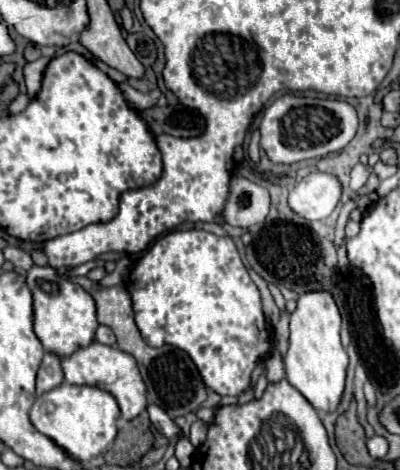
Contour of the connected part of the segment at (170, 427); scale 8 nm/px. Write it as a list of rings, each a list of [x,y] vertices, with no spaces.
[[[150,404],[148,408],[146,408],[146,412],[148,412],[148,416],[150,416],[150,422],[166,436],[166,438],[174,438],[174,436],[178,436],[178,426],[174,424],[174,420],[162,410],[162,408],[156,408],[156,404]]]

